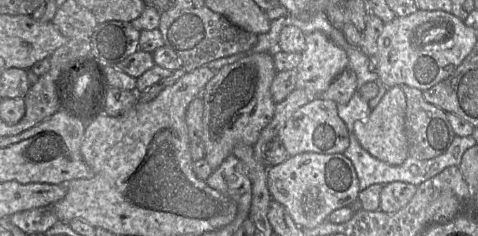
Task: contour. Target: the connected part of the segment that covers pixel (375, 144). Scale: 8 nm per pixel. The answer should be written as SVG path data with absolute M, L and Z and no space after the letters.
M400 86L387 88L378 105L366 119L355 121L354 134L361 145L374 158L389 165L401 165L409 156L404 132L406 99Z

